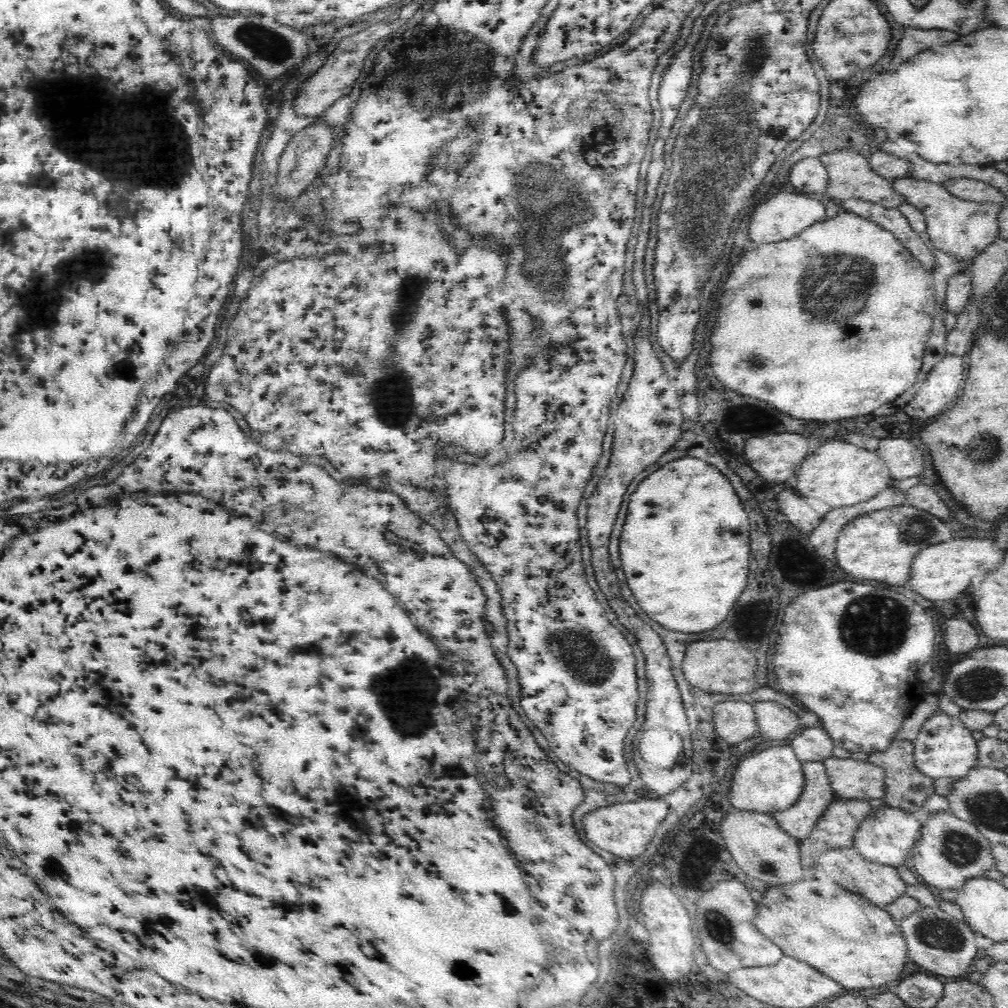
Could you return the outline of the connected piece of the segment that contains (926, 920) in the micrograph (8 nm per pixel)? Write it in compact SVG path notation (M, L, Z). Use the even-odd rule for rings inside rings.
M921 906L918 912L912 912L901 922L902 934L907 943L907 959L912 959L912 962L928 971L929 974L963 978L970 969L970 965L981 956L981 951L976 945L976 934L966 922L951 917L939 906L936 908Z

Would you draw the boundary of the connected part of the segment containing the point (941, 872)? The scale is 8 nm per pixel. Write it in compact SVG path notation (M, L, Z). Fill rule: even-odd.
M944 811L927 818L921 839L911 848L909 856L920 880L939 890L958 891L968 879L982 877L986 870L995 868L991 846L976 825L956 818L950 811Z

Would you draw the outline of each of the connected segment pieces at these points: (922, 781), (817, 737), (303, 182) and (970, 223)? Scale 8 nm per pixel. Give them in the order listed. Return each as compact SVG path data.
M893 740L888 748L882 752L875 752L869 756L869 762L884 769L884 802L890 806L900 806L908 812L920 810L924 800L935 793L934 779L923 775L914 764L913 742L908 740Z
M806 727L794 740L788 740L798 760L822 761L833 756L834 743L824 727Z
M314 123L297 132L287 143L279 160L278 182L272 188L276 200L298 198L306 190L306 186L318 176L318 172L324 168L330 148L332 148L332 129L322 123Z
M894 178L892 189L902 195L904 200L926 215L927 232L930 245L938 250L950 252L956 258L976 258L998 238L996 214L1005 206L1003 204L976 203L962 200L947 191L942 184L918 178Z

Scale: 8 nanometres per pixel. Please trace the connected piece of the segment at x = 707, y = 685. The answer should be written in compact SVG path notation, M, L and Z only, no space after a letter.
M700 640L688 644L681 670L688 682L706 692L750 695L756 684L756 658L740 642L732 640Z

